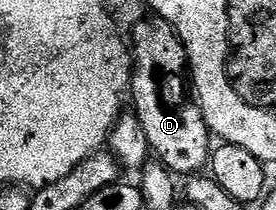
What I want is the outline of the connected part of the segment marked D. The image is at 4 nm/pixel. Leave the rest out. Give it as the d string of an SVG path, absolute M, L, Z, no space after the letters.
M152 20L139 22L133 29L133 41L131 37L131 56L135 62L131 105L133 101L132 108L156 160L174 175L197 175L211 161L209 126L205 123L200 105L187 88L187 62L181 40L166 21Z

